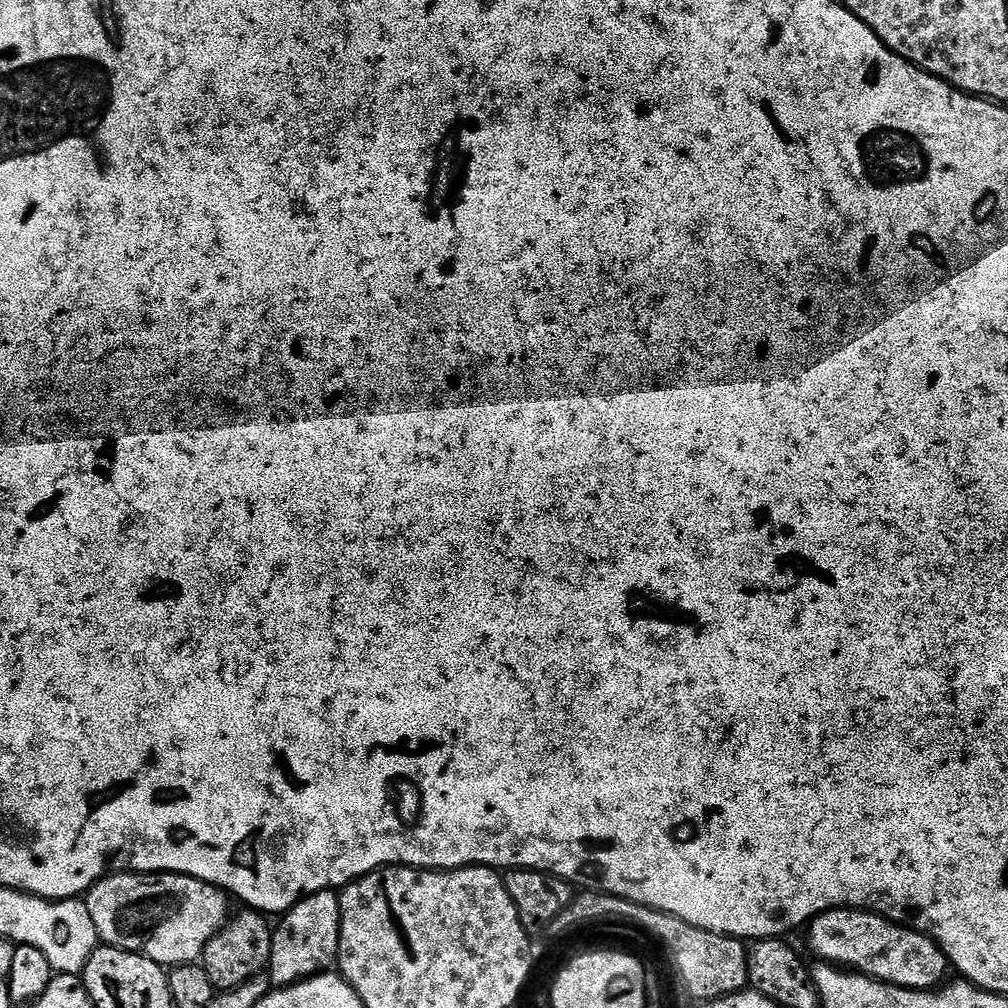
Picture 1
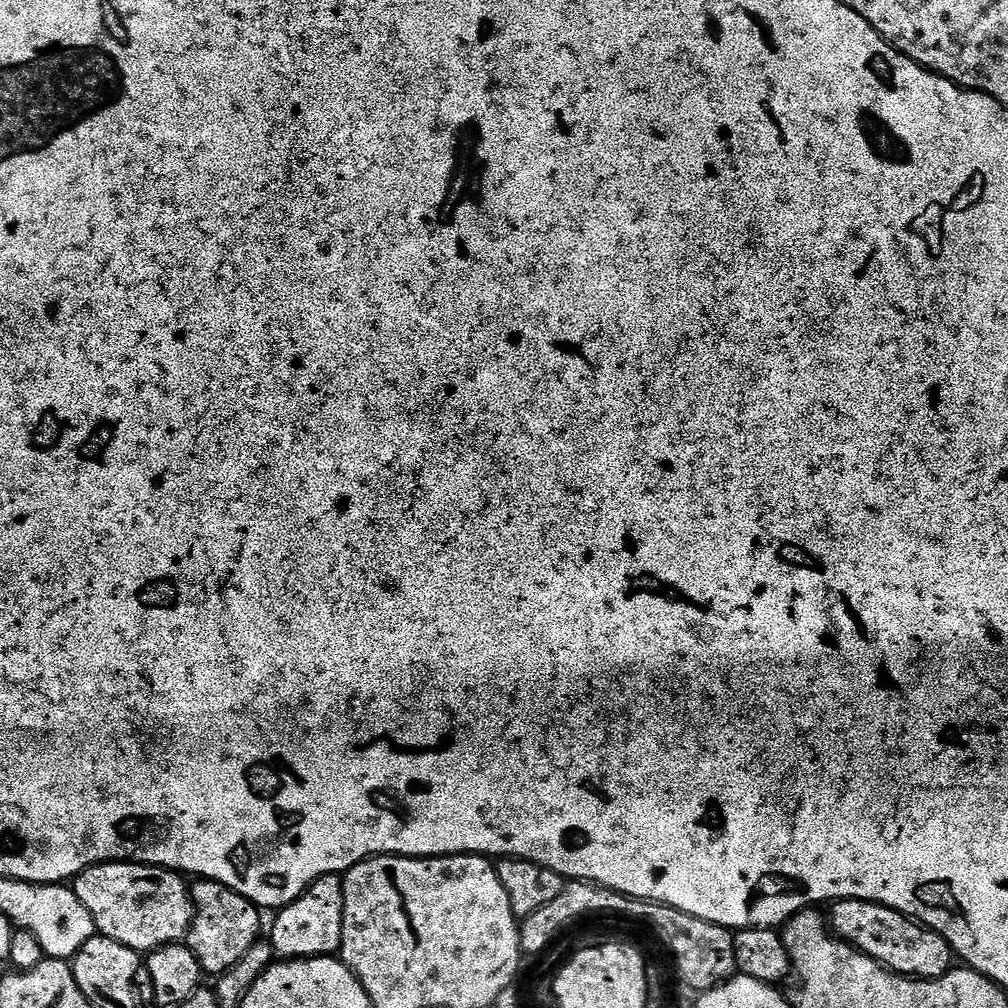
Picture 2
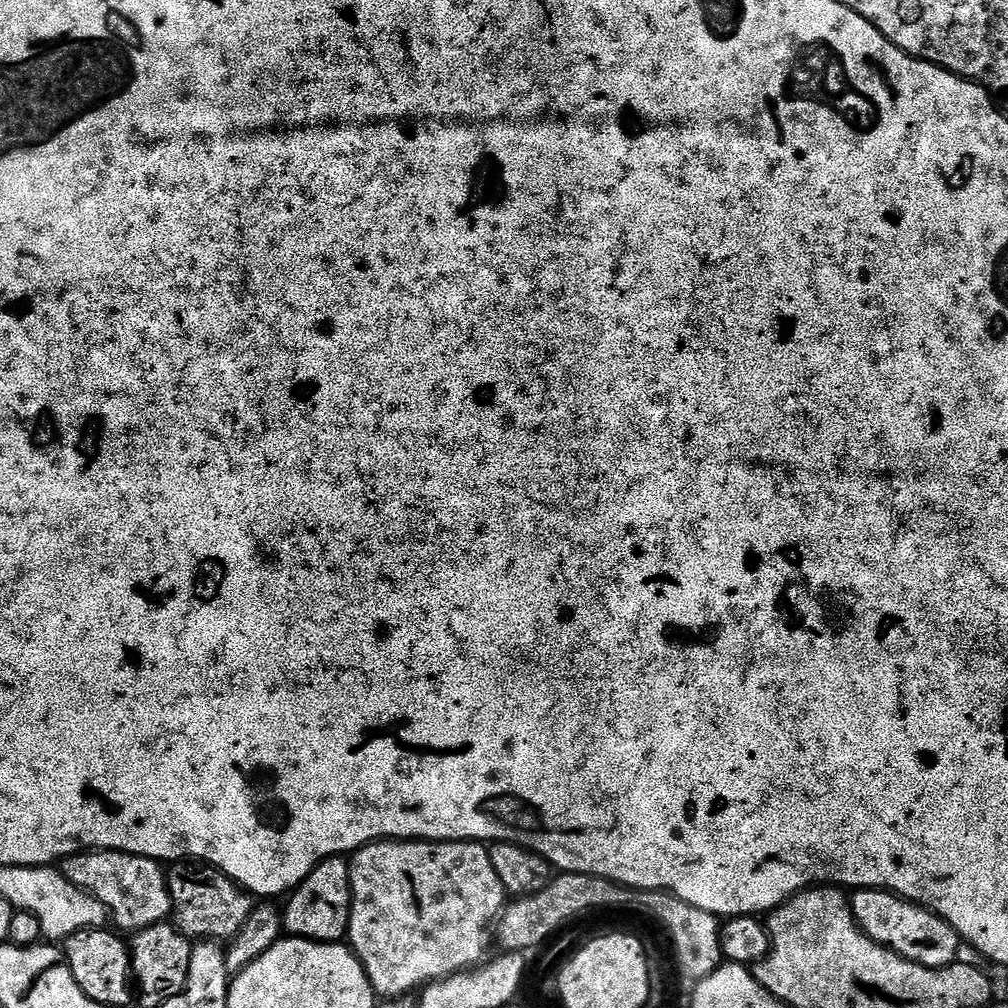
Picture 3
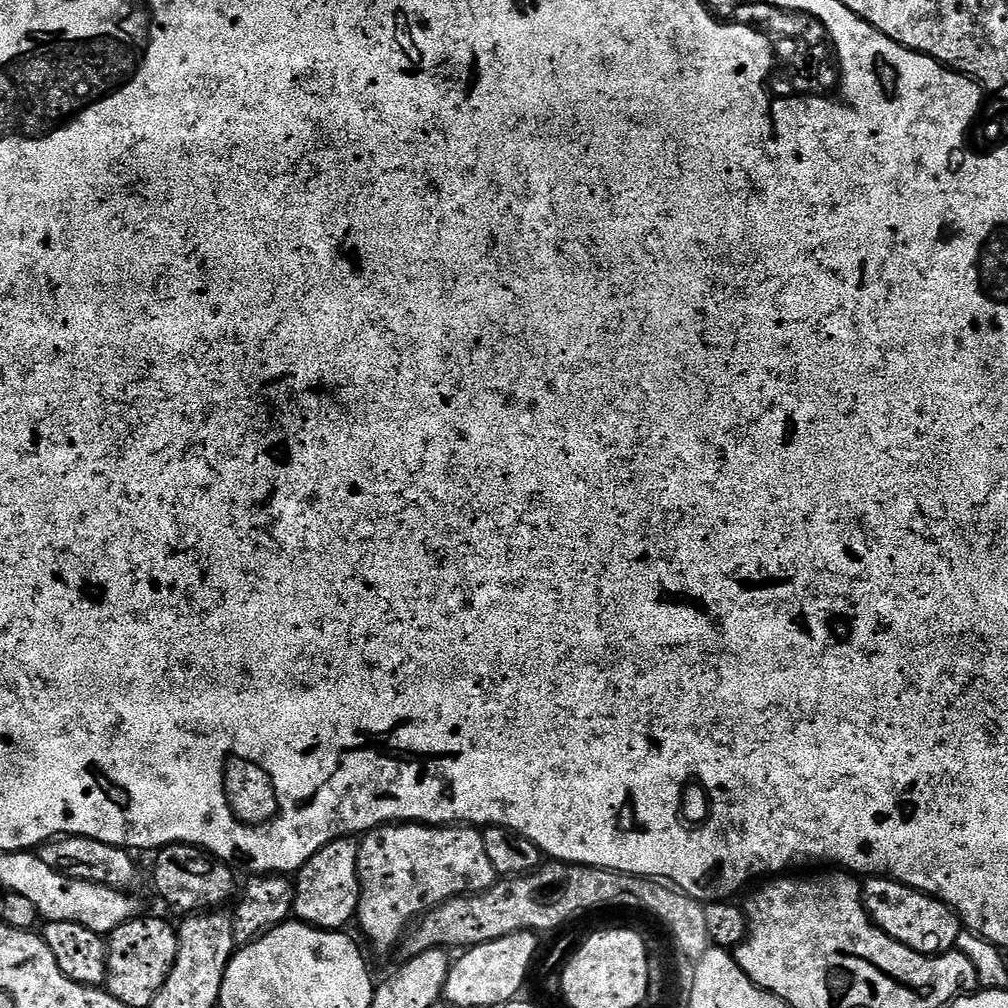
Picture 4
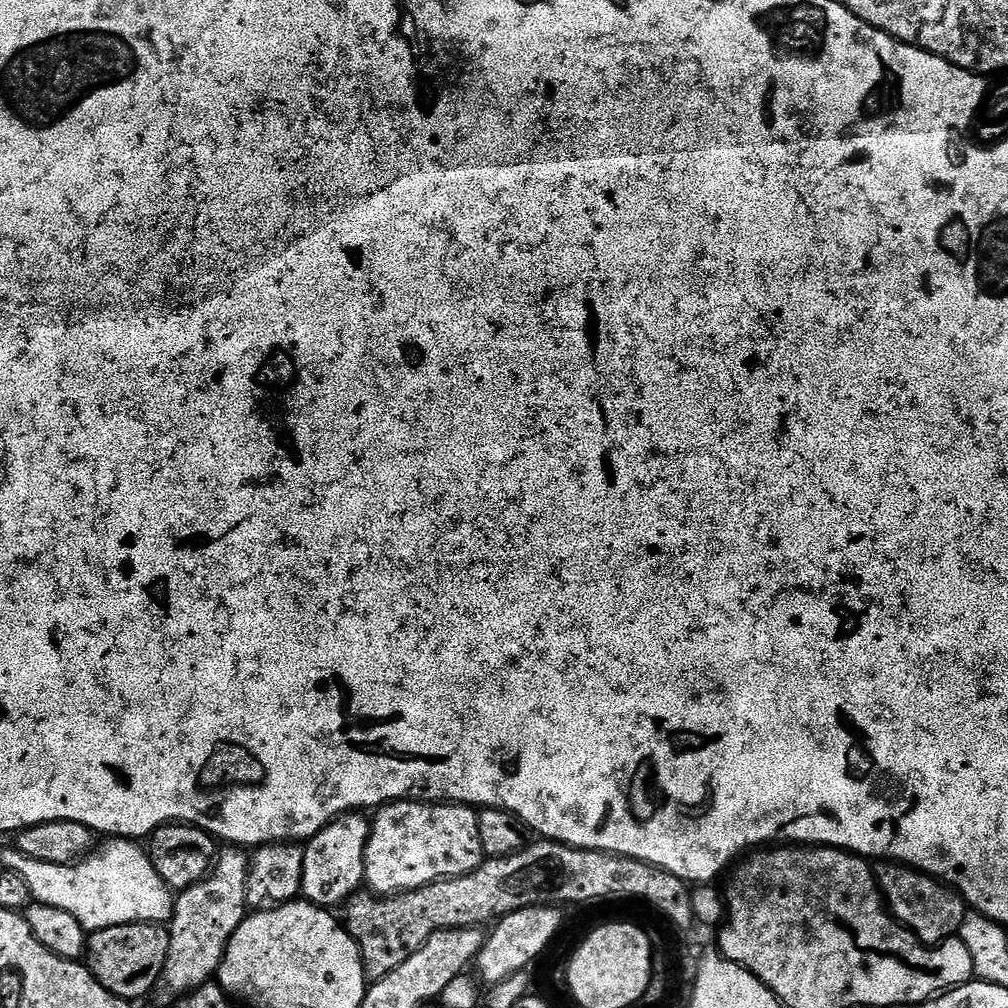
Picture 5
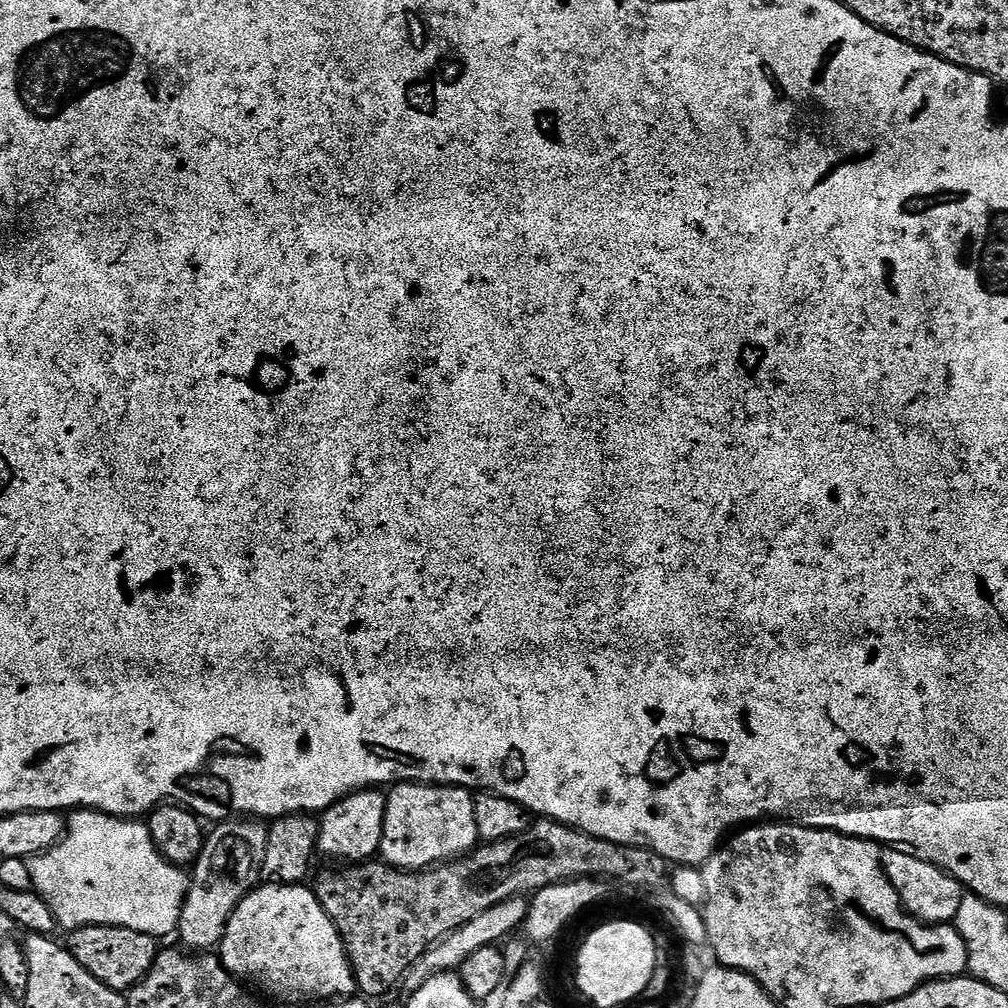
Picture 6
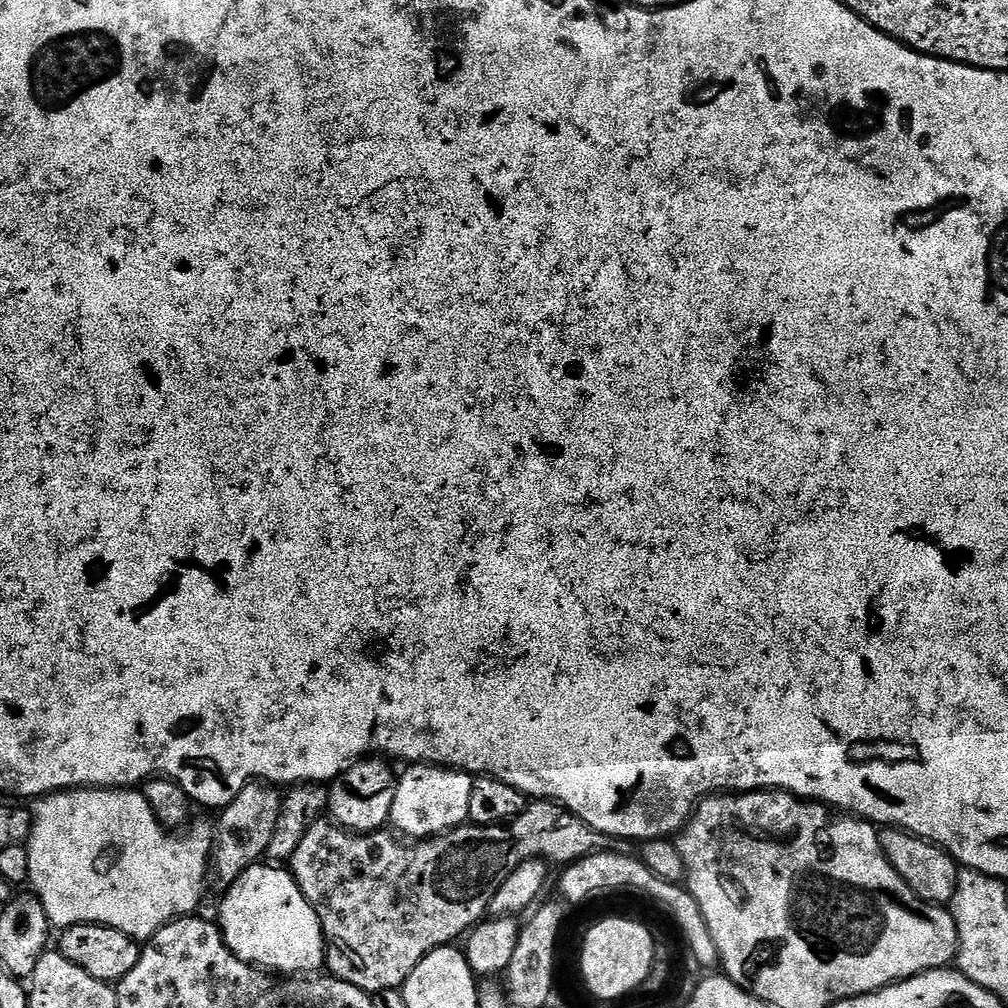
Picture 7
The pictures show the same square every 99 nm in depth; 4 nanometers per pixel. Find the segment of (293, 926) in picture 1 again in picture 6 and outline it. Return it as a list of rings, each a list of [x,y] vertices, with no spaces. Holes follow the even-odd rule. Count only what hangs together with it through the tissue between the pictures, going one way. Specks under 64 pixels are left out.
[[[363,788],[362,791],[351,792],[336,804],[331,804],[319,817],[320,837],[316,843],[319,855],[352,864],[371,861],[380,851],[387,801],[387,795],[383,791]]]

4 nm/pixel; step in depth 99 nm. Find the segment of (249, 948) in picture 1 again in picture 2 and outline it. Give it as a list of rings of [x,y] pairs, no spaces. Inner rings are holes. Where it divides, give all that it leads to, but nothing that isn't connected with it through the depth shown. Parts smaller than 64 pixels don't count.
[[[197,879],[191,885],[190,891],[194,911],[186,943],[194,958],[198,958],[201,973],[208,975],[209,972],[209,977],[215,978],[230,970],[234,962],[242,962],[246,950],[250,950],[250,946],[254,946],[261,939],[262,912],[242,894],[213,880]]]

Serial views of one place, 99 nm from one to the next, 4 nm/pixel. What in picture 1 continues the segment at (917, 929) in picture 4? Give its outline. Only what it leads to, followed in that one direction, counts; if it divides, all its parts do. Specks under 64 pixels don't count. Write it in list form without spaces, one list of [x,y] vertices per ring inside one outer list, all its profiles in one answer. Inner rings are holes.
[[[835,908],[821,916],[813,916],[807,932],[808,948],[817,956],[817,961],[870,976],[874,980],[883,980],[886,984],[932,990],[945,979],[944,971],[950,968],[947,956],[931,936],[915,932],[903,924],[895,924],[877,912]]]

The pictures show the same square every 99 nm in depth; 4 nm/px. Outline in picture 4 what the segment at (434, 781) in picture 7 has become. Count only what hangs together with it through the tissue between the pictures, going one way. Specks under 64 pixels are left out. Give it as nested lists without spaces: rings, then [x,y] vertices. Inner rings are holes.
[[[383,824],[363,833],[359,845],[358,925],[376,948],[397,947],[417,918],[455,896],[485,892],[498,879],[486,855],[484,833],[476,826]]]

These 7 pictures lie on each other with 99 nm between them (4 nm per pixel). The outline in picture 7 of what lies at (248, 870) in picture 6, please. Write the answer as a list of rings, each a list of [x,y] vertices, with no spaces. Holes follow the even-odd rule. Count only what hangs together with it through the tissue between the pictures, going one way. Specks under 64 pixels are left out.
[[[264,782],[247,784],[219,813],[220,821],[214,824],[212,841],[211,871],[221,880],[224,886],[233,884],[237,878],[253,864],[265,859],[270,837],[274,835],[274,825],[278,822],[278,810],[282,796],[275,787]]]

